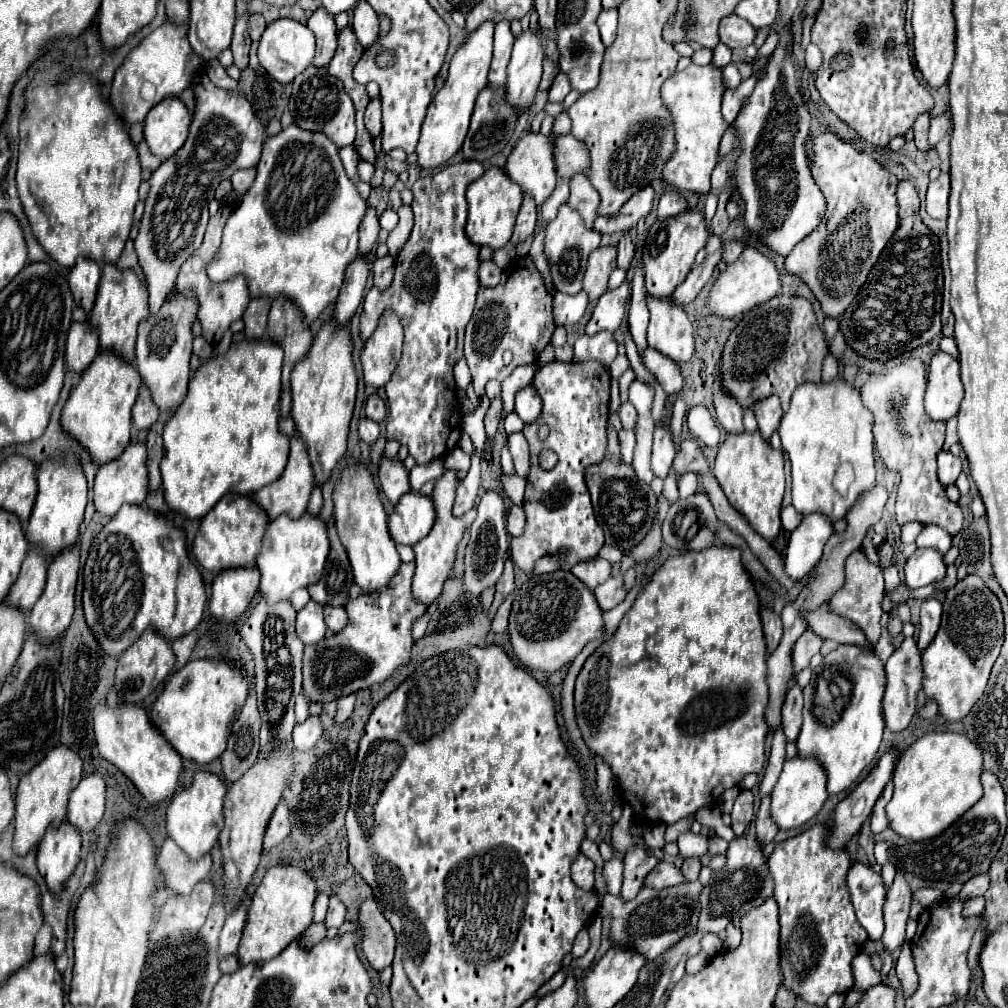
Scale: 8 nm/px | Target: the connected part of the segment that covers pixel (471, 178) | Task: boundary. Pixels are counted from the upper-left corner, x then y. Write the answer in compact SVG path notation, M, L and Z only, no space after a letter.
M462 161L450 167L444 167L436 175L420 177L412 185L414 201L414 229L406 245L396 257L396 275L388 291L370 289L364 299L364 311L360 317L360 333L364 337L364 331L372 331L372 323L380 323L378 315L384 315L384 311L392 309L404 327L404 351L400 365L396 367L392 379L386 385L388 395L388 407L390 415L386 421L386 437L396 439L402 445L408 445L410 455L416 459L416 463L430 463L432 459L438 459L446 453L450 453L458 439L460 439L460 427L462 419L456 409L448 409L456 401L456 385L452 377L454 363L462 357L462 343L464 343L464 329L472 317L474 303L476 303L476 291L480 287L478 281L478 267L480 267L480 247L468 241L466 237L466 217L468 217L468 203L466 203L466 189L470 183L474 183L484 173L484 167L478 161Z

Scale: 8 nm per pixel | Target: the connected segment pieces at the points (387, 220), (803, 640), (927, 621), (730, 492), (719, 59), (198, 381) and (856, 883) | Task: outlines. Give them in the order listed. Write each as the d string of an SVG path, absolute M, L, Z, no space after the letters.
M386 209L386 211L380 215L380 225L382 225L384 231L392 231L392 229L398 225L398 215L396 215L396 211Z
M806 629L802 633L802 637L794 643L792 647L792 679L788 683L788 691L796 685L796 675L800 671L804 671L808 665L810 665L810 659L820 653L820 647L822 647L822 639L816 637L816 633L812 633L812 629Z
M936 597L922 603L922 609L920 609L920 631L918 631L918 651L920 653L924 649L928 649L928 645L936 637L936 631L940 627L940 615L942 615L942 603Z
M760 431L730 433L718 449L712 471L730 505L740 511L752 529L756 529L756 533L760 533L766 541L774 541L782 529L780 507L784 497L784 457L786 451L772 449L772 445L760 437Z
M720 43L714 49L714 61L712 61L712 65L714 67L726 67L730 61L732 61L732 51L724 43Z
M244 339L242 343L232 343L228 353L212 357L206 363L202 363L198 373L190 379L188 395L186 395L184 403L174 411L174 415L168 419L168 423L162 431L164 457L162 457L162 463L160 463L160 473L162 473L162 485L164 485L164 499L170 505L170 509L184 513L186 517L192 517L192 519L198 517L200 519L200 517L204 517L204 513L208 513L208 509L212 509L212 505L216 505L216 501L220 501L220 497L224 493L254 495L258 489L270 485L272 481L276 481L280 477L280 473L284 473L284 465L288 463L290 445L288 445L286 433L282 433L278 429L278 419L280 419L280 371L282 371L282 351L272 339Z
M854 863L846 881L858 923L866 929L871 940L879 940L884 933L884 927L880 927L880 915L886 901L886 887L880 873L862 863Z

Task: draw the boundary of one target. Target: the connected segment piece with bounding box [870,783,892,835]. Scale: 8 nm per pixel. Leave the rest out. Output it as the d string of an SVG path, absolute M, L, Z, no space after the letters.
M892 783L886 785L886 789L882 791L880 799L876 801L876 805L874 805L874 809L872 809L872 819L870 819L870 823L872 823L872 833L874 833L874 835L876 835L876 833L882 833L884 829L890 827L888 815L886 815L886 811L884 811L884 807L886 807L888 801L890 801L890 797L892 797Z

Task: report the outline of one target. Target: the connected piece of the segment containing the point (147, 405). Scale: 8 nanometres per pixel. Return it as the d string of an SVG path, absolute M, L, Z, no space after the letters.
M142 385L140 387L140 393L138 393L138 399L136 399L134 407L132 407L132 423L134 423L134 429L136 431L150 429L156 423L158 415L160 415L160 409L156 407L156 403L154 403L148 387Z

